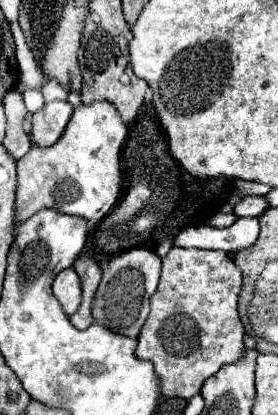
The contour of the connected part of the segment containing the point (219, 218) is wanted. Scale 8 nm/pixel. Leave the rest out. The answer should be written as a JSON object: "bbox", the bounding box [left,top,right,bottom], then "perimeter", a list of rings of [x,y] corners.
{"bbox":[207,212,237,228],"perimeter":[[[217,212],[213,218],[207,220],[207,224],[213,226],[213,228],[225,228],[225,226],[231,226],[235,220],[237,220],[237,218],[235,218],[233,212],[229,212],[229,214],[225,214],[225,212]]]}

